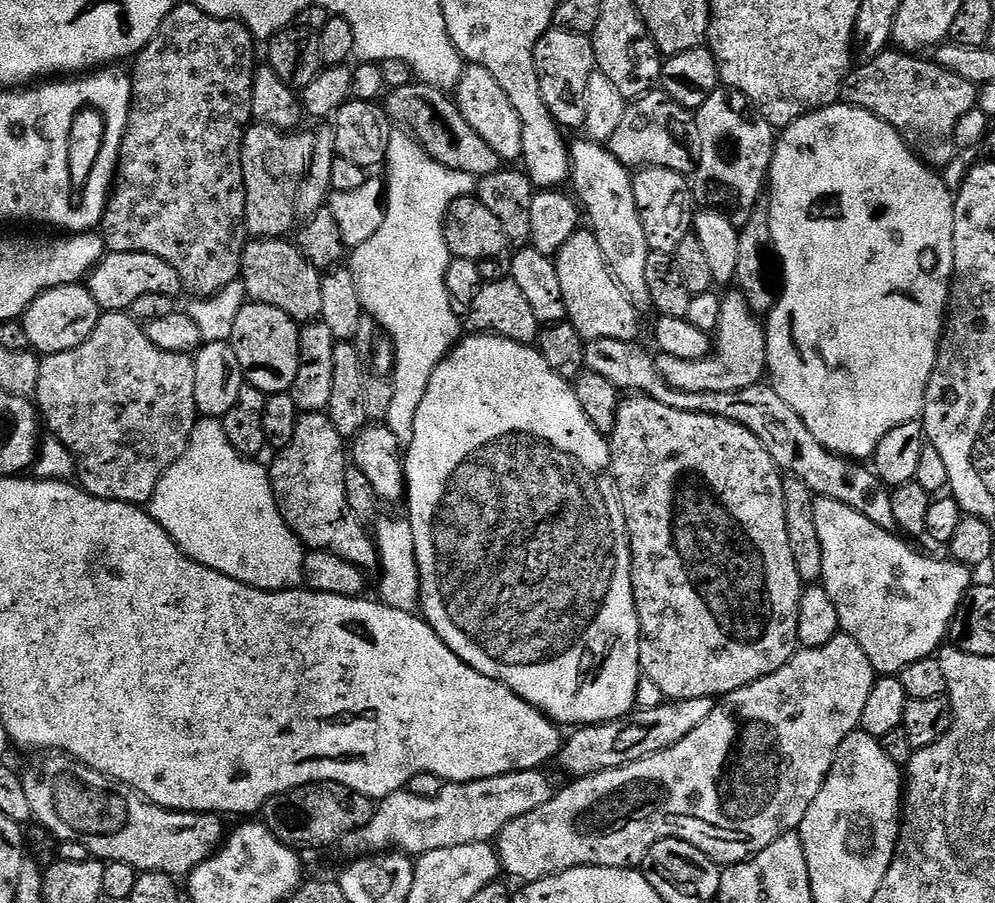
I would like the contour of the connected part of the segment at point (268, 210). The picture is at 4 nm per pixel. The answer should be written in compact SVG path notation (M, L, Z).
M256 122L245 131L242 154L246 190L244 226L249 237L278 240L287 237L287 232L291 233L297 227L296 199L300 196L304 175L311 164L312 140L304 130L289 134L279 128L269 128L266 124Z

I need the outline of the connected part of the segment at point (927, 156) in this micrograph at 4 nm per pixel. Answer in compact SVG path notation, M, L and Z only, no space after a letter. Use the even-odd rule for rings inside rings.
M885 50L872 60L853 67L840 88L843 103L861 108L885 120L923 163L941 170L952 160L956 127L971 108L977 107L977 85L919 55Z

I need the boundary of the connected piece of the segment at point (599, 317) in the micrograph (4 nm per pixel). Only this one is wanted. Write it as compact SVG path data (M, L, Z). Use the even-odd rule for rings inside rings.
M577 230L554 257L558 270L558 282L562 282L562 298L567 323L576 328L585 341L598 338L618 338L635 341L640 332L640 320L636 317L637 305L628 299L612 276L598 246L598 238L590 230Z

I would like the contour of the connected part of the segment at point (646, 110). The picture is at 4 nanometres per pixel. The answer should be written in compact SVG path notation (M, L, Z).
M653 90L631 101L625 110L625 117L612 139L606 144L609 152L629 170L639 170L645 166L674 170L684 177L691 177L698 164L694 159L694 148L680 140L680 132L690 128L690 116L663 91Z

